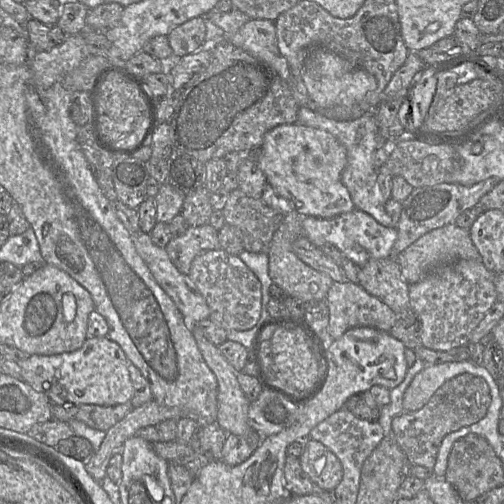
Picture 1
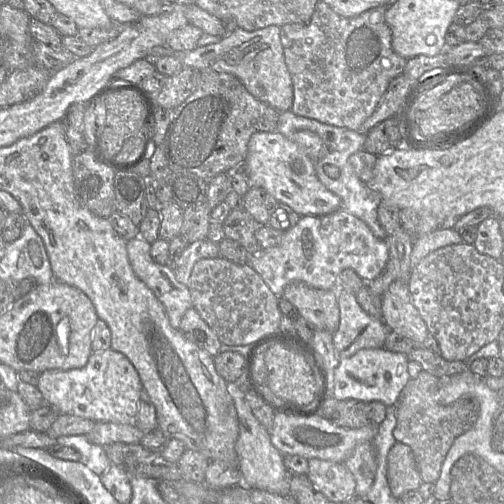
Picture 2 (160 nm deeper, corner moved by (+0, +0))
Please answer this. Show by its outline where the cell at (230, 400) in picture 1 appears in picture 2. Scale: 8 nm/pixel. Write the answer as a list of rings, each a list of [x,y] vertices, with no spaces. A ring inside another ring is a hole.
[[[234,382],[227,383],[227,391],[231,395],[237,412],[239,421],[239,435],[235,444],[238,458],[238,471],[241,482],[248,487],[264,490],[278,495],[289,495],[291,475],[301,475],[290,473],[284,465],[283,454],[278,451],[271,443],[269,431],[264,428],[256,417],[252,414],[250,407],[244,400],[244,391],[241,391]]]

